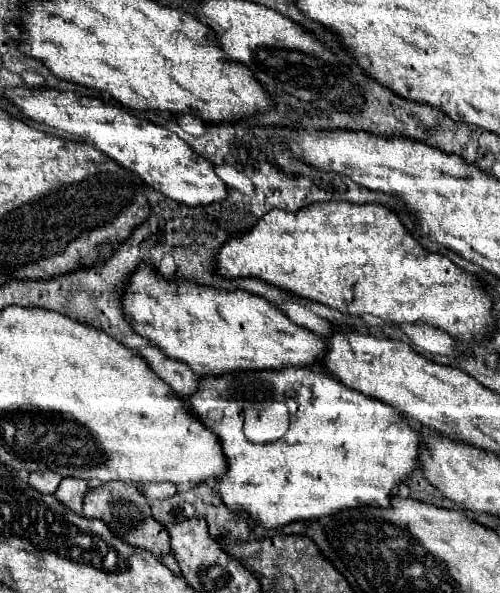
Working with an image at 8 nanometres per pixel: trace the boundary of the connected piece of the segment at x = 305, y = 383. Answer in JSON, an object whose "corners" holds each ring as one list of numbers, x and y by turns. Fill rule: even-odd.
{"corners":[[283,368,279,372,265,370,205,376,199,380,199,390,185,400,189,408,199,416,199,420,213,432,217,432,223,454,227,456,229,472,215,484,217,492,223,498,223,504,235,512,249,512,249,516,265,528,279,528,295,520,317,520,359,506,379,504,383,508,389,508,391,496,395,496,397,486,407,482,411,472,421,466,419,454,423,438,417,430,411,428,409,418,403,412,397,412,395,408,389,408,379,400,369,400,369,396,361,396,361,392,345,388,345,384,337,384,337,380,333,380,325,372,317,372,315,368],[275,382,283,382,285,386,283,396,291,404,291,426,287,434,275,442,253,444,243,436,245,404,259,404,261,398,271,400,271,388,275,388]]}

